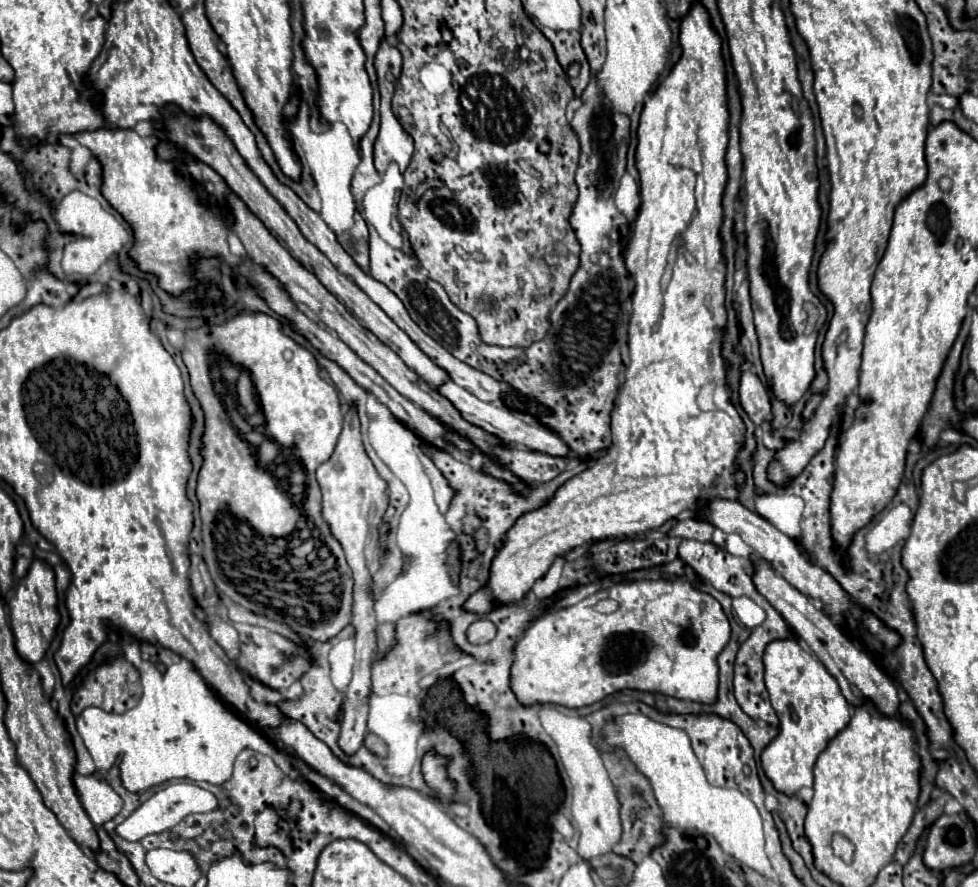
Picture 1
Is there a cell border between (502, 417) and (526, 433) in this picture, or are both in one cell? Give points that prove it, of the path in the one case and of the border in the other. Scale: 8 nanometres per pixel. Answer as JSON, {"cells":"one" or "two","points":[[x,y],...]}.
{"cells":"one","points":[[524,428]]}

